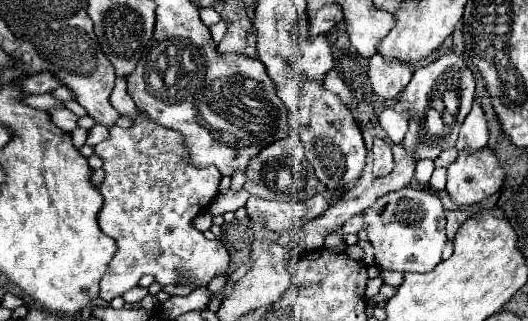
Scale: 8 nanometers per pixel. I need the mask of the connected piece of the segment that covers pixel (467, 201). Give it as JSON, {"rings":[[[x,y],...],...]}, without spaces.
{"rings":[[[492,149],[478,153],[462,151],[458,161],[448,167],[446,193],[458,207],[468,207],[494,195],[504,181],[504,169]]]}

